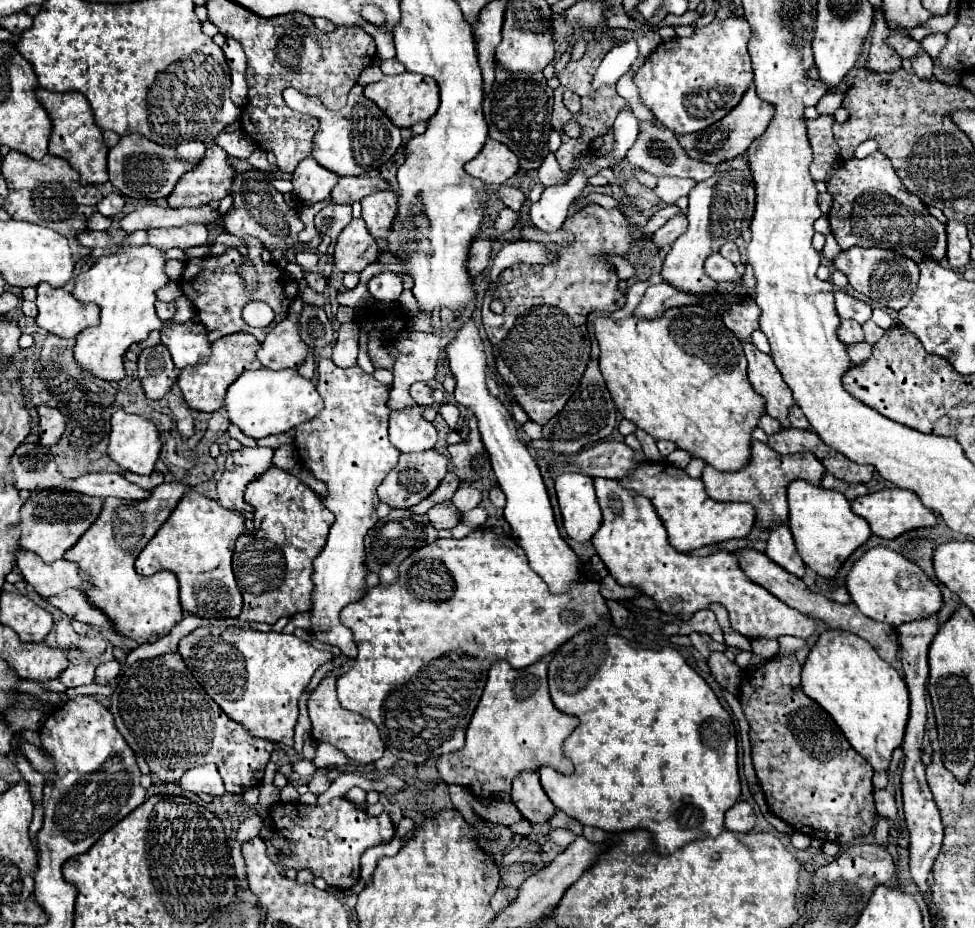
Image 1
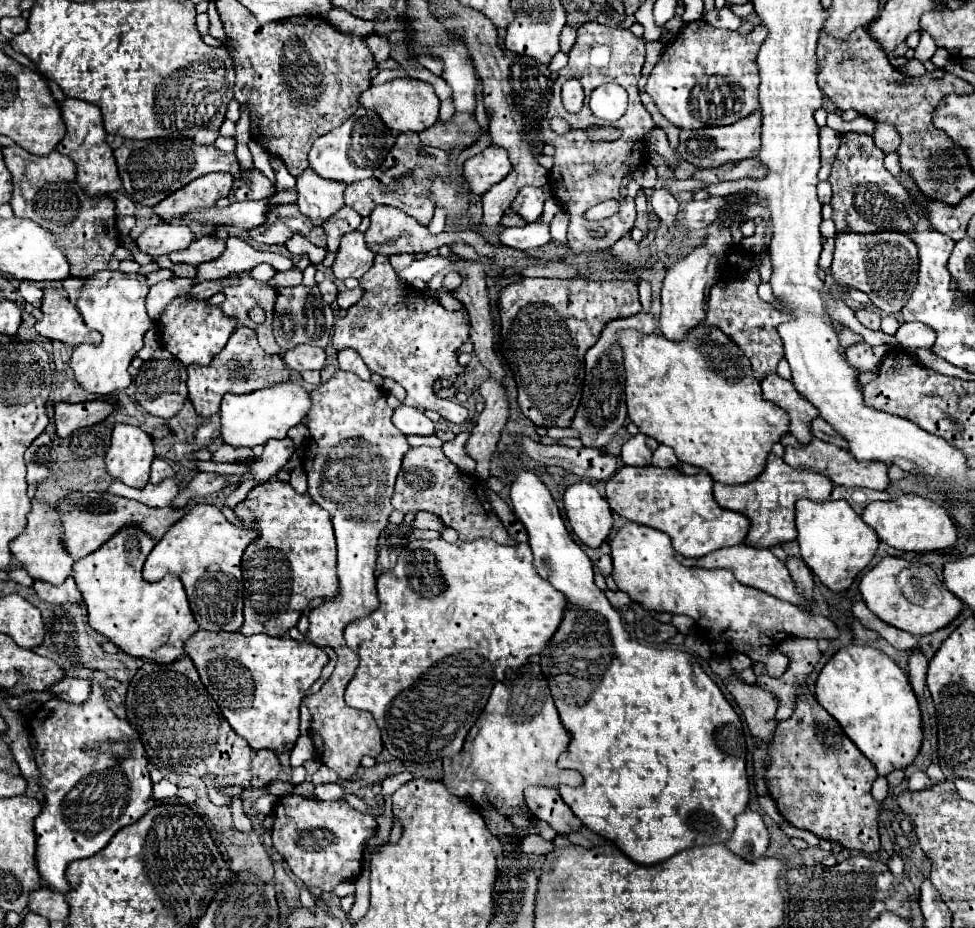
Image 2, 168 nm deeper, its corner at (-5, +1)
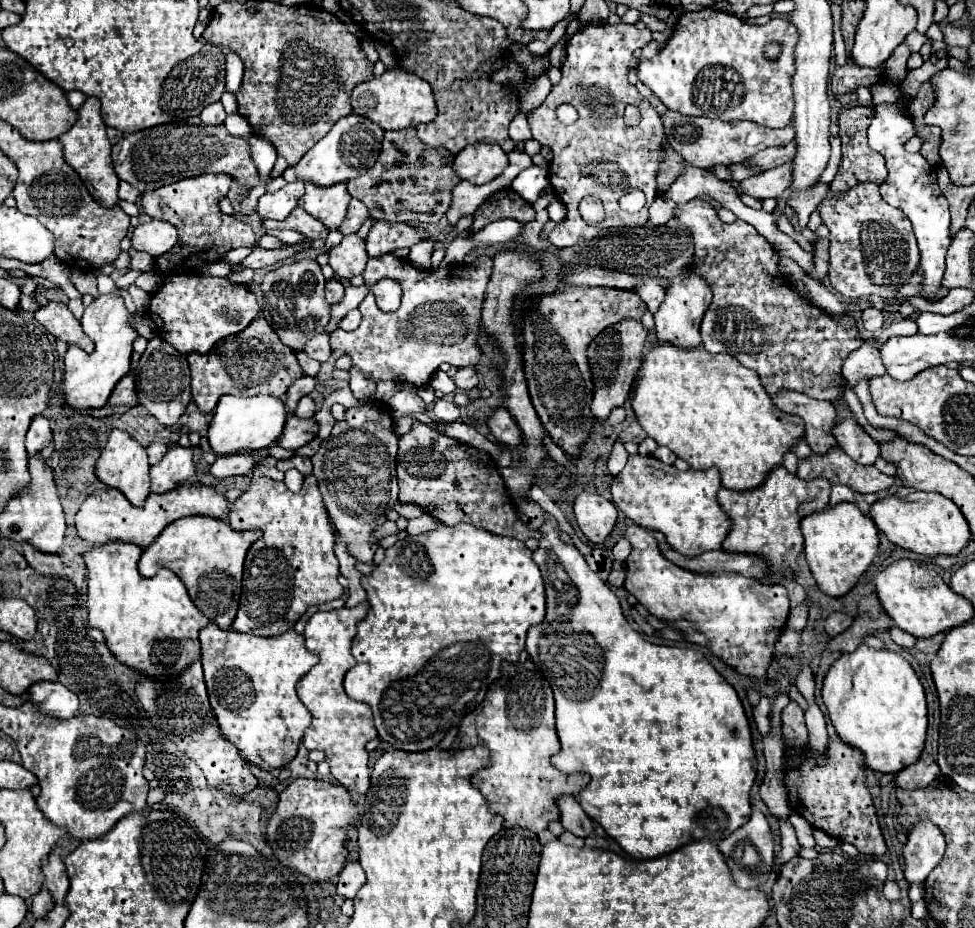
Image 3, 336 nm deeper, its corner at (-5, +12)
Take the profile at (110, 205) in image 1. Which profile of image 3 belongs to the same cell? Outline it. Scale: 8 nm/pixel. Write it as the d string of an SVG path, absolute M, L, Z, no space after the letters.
M121 181L121 183L119 183L119 199L125 199L125 201L135 203L135 201L137 201L137 197L139 197L139 191L137 191L135 187L131 187L131 185L129 185L129 183L125 183L125 181Z

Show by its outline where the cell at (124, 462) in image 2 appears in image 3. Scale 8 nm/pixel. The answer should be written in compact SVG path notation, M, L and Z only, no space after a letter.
M113 429L111 435L109 435L109 441L105 445L105 449L101 451L99 459L97 459L97 467L95 467L95 473L97 477L109 485L109 487L115 487L115 489L121 489L121 493L133 503L133 505L143 505L143 501L147 499L149 495L149 485L151 485L151 479L149 479L149 457L147 457L147 451L143 445L139 445L137 439L133 439L127 431L121 431L121 429Z

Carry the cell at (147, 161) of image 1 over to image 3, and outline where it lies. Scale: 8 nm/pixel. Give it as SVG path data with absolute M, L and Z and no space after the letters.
M191 117L179 123L165 123L149 127L137 133L125 133L117 145L113 145L113 165L119 179L131 183L141 193L171 185L185 177L201 173L229 173L243 187L255 187L259 183L257 169L249 155L249 141L231 137L225 125L203 125L199 117Z

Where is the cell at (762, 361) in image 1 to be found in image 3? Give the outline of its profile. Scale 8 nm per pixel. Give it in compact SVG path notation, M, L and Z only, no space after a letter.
M789 389L777 391L771 399L781 411L799 415L805 421L805 441L815 453L829 451L829 447L837 445L833 435L829 435L829 427L833 427L835 423L835 409L831 401L811 399Z

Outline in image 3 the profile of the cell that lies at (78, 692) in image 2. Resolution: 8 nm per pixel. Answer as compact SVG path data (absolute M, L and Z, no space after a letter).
M39 681L29 689L29 693L45 715L55 715L57 719L69 719L79 709L77 693L59 681Z

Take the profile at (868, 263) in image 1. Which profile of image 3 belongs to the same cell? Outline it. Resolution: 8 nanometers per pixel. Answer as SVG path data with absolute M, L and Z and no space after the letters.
M859 183L841 195L829 191L819 213L831 231L829 281L843 297L895 297L899 289L909 283L919 265L919 249L911 223L901 209L883 201L875 183Z

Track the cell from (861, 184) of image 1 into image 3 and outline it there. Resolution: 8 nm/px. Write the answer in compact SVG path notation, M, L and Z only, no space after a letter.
M845 107L845 109L841 109L839 135L841 135L841 143L843 143L843 159L841 159L841 165L839 165L835 179L829 185L831 193L845 193L859 183L881 185L887 181L885 159L867 145L867 127L871 123L871 115L873 115L873 111L869 107Z

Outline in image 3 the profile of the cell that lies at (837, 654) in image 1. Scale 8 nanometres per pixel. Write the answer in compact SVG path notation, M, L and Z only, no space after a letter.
M867 645L843 653L829 667L821 695L837 735L863 751L869 769L899 773L919 759L927 733L927 701L919 677L899 653Z

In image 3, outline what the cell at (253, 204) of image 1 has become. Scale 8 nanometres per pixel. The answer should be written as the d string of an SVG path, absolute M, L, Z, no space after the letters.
M295 207L291 211L291 215L283 221L265 219L263 227L265 229L295 229L295 231L307 235L309 239L327 239L327 235L329 235L329 229L323 223L319 223L319 219L313 219L313 215L309 215L303 207Z

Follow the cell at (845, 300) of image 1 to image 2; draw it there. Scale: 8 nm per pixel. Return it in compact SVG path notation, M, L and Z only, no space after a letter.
M857 310L855 312L857 320L869 328L869 330L879 330L879 324L881 324L881 316L877 312L869 312L869 310Z

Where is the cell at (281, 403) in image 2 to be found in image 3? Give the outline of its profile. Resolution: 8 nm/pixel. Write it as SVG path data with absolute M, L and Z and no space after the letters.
M223 395L209 425L207 439L209 445L215 449L215 453L219 455L237 453L239 449L265 449L271 443L275 443L275 439L281 435L285 419L287 419L285 401L273 395L253 395L247 399Z

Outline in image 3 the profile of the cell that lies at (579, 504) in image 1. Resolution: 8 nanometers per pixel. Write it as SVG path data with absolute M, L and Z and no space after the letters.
M581 491L573 503L579 529L591 543L603 543L617 521L617 507L591 491Z

